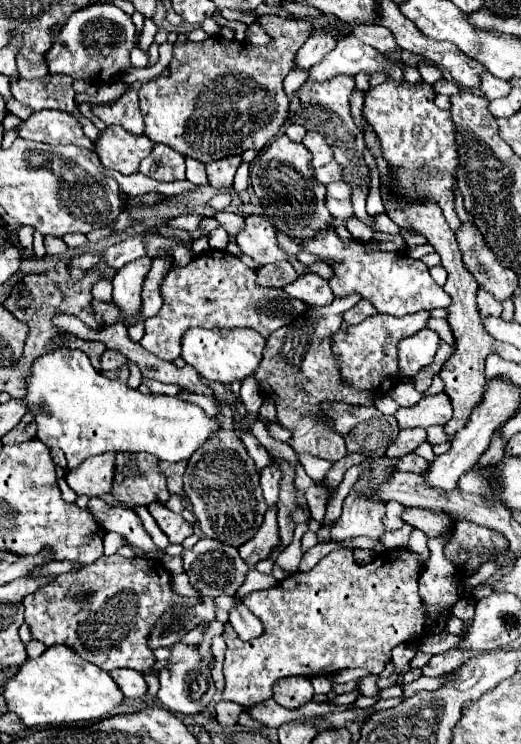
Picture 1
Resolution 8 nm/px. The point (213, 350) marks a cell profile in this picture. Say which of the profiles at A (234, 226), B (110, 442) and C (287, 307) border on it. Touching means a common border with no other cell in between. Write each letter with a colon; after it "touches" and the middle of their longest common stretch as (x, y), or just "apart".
A: apart
B: apart
C: touches (218, 327)

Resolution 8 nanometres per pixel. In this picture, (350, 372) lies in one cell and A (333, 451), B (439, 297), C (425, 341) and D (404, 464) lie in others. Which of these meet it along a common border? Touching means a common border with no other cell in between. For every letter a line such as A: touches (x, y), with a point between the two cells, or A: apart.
A: touches (339, 368)
B: touches (402, 316)
C: touches (396, 351)
D: apart

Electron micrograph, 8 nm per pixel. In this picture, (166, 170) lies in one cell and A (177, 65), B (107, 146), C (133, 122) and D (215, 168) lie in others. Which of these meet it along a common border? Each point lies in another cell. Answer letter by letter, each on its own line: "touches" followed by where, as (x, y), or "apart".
A: touches (171, 148)
B: touches (145, 157)
C: apart
D: apart

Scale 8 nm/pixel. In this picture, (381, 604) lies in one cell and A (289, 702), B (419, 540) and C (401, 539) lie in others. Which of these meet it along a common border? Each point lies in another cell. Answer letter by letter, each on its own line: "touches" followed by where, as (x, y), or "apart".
A: touches (287, 676)
B: touches (416, 553)
C: touches (395, 548)

